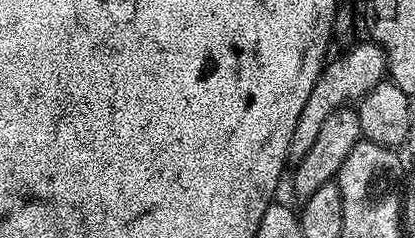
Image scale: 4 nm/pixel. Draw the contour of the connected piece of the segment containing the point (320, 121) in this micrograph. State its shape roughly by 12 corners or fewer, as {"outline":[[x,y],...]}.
{"outline":[[370,39],[328,60],[297,119],[289,158],[317,143],[333,111],[358,102],[387,73]]}

